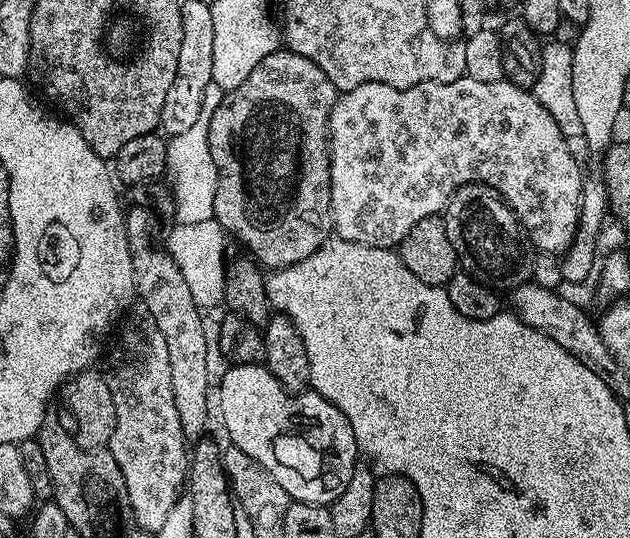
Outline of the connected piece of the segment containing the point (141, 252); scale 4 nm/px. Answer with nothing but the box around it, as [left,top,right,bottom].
[125,206,212,442]

